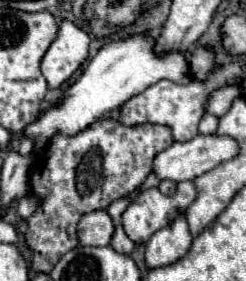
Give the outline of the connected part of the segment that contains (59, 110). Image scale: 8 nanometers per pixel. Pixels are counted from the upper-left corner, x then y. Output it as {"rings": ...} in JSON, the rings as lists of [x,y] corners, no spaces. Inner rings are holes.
{"rings":[[[145,34],[127,38],[121,42],[109,42],[89,62],[89,66],[81,74],[81,78],[63,92],[63,98],[23,130],[23,136],[33,140],[35,150],[41,150],[55,134],[75,136],[77,132],[83,132],[85,128],[89,128],[95,120],[103,118],[109,110],[117,110],[129,98],[137,96],[147,86],[151,86],[163,78],[177,82],[177,84],[189,82],[189,64],[183,54],[175,52],[175,54],[167,54],[163,58],[155,56],[153,40],[145,38]]]}

